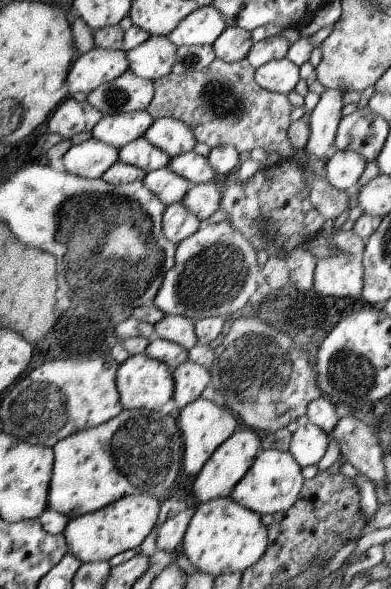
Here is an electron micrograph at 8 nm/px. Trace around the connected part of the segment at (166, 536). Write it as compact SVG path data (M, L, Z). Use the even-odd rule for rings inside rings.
M187 508L183 512L179 512L176 516L167 518L163 524L160 524L161 526L156 535L157 551L165 550L165 552L171 554L180 551L185 531L194 512L195 508Z

